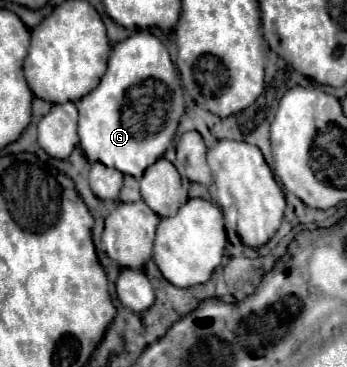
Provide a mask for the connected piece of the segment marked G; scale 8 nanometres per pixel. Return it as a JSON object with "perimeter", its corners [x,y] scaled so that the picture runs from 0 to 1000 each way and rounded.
{"perimeter":[[[398,84],[392,95],[334,117],[323,128],[311,188],[288,221],[288,232],[242,259],[231,275],[219,275],[219,292],[231,302],[225,330],[225,373],[231,401],[259,444],[300,444],[311,455],[329,455],[352,466],[357,477],[380,477],[392,488],[409,482],[415,460],[427,450],[450,444],[461,428],[473,428],[478,406],[501,384],[501,362],[513,346],[513,330],[530,308],[530,264],[519,248],[519,226],[501,193],[501,177],[490,166],[490,150],[467,112],[444,101],[432,84]]]}

